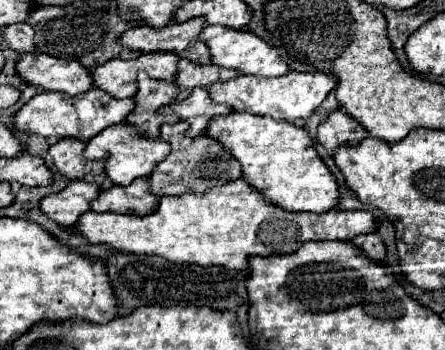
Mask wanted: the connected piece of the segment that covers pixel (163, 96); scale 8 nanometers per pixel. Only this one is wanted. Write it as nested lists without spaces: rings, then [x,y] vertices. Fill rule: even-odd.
[[[139,75],[139,91],[135,95],[135,109],[129,113],[127,123],[137,127],[147,127],[157,117],[161,107],[173,105],[179,95],[175,81],[157,81],[149,75]]]

